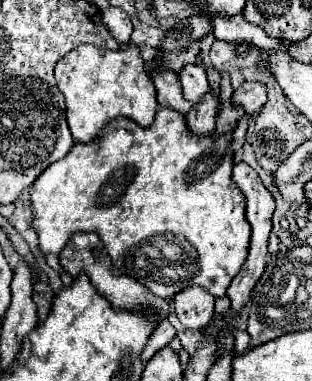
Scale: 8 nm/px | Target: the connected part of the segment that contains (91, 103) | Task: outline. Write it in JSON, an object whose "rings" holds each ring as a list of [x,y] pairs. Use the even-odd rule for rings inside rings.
{"rings":[[[93,44],[73,48],[55,66],[55,80],[65,96],[67,124],[77,144],[89,144],[103,128],[123,116],[137,124],[151,124],[157,114],[155,86],[151,84],[145,62],[139,56],[137,46],[121,46],[119,50],[107,50]]]}

